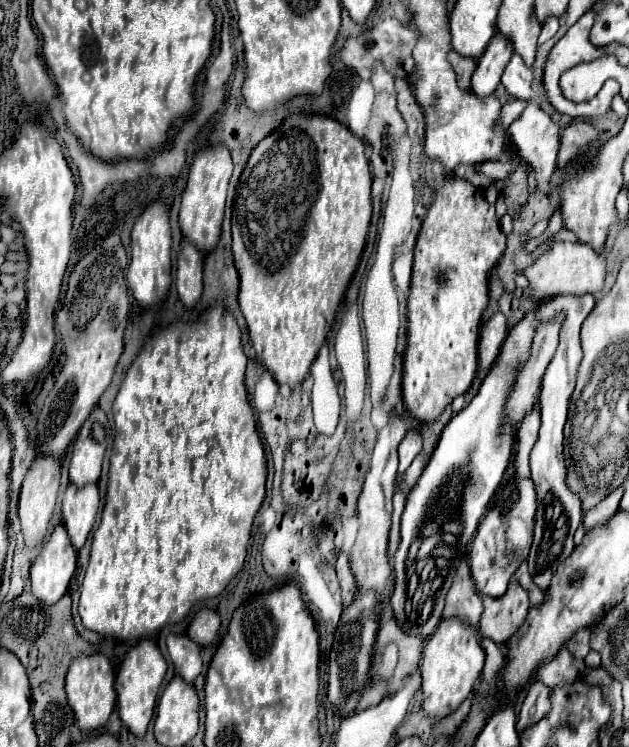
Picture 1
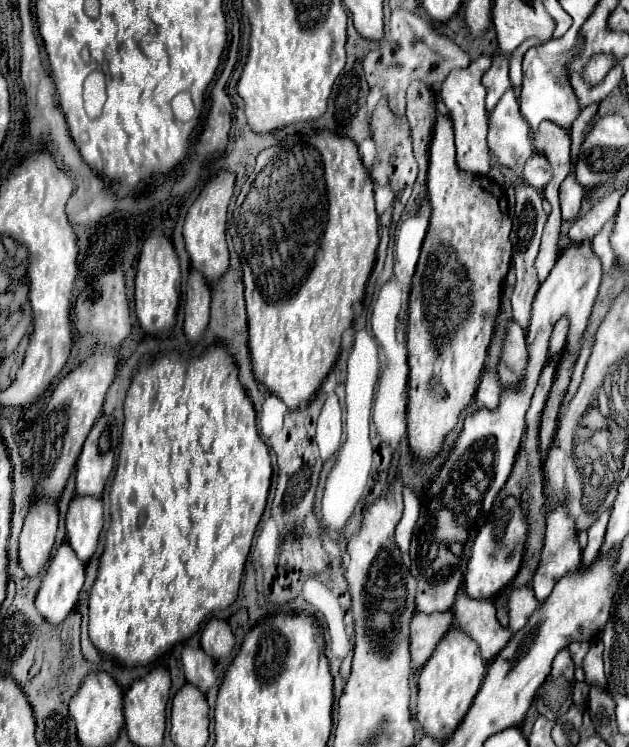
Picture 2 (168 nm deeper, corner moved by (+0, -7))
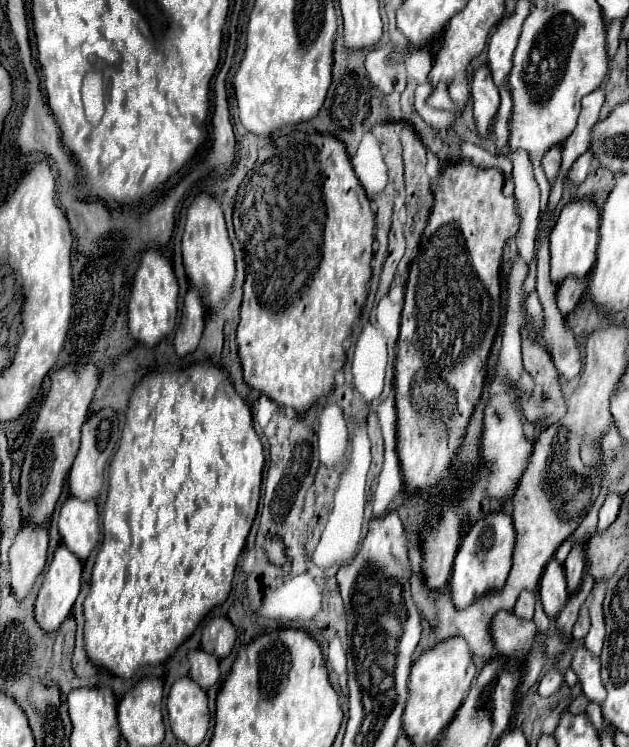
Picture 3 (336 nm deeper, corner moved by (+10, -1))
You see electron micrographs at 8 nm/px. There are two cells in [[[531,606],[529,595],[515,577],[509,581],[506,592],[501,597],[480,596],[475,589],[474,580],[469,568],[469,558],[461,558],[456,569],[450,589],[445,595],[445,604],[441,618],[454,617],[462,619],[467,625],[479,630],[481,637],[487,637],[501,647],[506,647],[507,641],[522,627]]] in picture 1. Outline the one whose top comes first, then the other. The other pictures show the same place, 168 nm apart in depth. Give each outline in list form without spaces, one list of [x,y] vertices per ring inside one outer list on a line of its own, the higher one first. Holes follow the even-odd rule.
[[[461,558],[450,589],[445,595],[445,604],[441,618],[462,619],[467,625],[479,630],[480,616],[483,610],[481,596],[475,589],[469,568],[469,558]]]
[[[515,577],[509,581],[506,592],[501,597],[481,596],[483,610],[480,616],[479,633],[501,647],[506,647],[507,641],[522,627],[531,608],[529,595]]]

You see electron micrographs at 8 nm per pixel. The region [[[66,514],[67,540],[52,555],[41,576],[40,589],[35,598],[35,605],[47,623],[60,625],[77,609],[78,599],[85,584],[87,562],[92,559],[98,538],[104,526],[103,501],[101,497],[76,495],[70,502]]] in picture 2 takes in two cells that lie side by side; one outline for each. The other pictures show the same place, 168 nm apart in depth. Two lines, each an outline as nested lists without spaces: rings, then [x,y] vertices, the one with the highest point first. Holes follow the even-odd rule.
[[[76,495],[66,514],[67,544],[82,562],[89,562],[98,548],[104,526],[101,497]]]
[[[64,541],[52,555],[41,576],[40,589],[35,598],[36,608],[47,623],[60,625],[72,611],[77,609],[78,599],[85,584],[86,569],[87,563],[76,556],[67,541]]]

